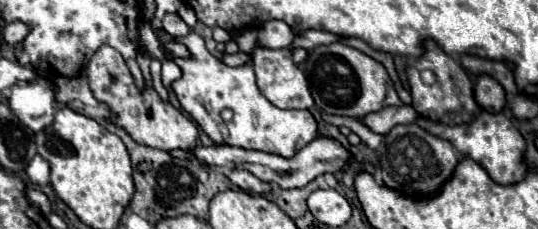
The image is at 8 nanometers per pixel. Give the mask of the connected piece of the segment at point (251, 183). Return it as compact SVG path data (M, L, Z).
M233 169L229 179L239 185L243 191L251 191L251 193L259 193L259 195L267 195L271 191L271 185L265 183L265 181L259 181L255 175L247 173L247 171L239 171L239 169Z

